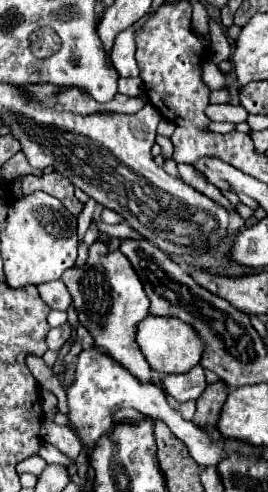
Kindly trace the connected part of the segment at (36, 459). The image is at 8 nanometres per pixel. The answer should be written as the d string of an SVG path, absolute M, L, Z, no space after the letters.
M32 456L32 458L26 458L26 460L22 460L22 462L16 464L16 472L18 474L22 474L26 470L26 472L32 472L32 474L40 476L44 468L46 468L46 462L40 456Z

